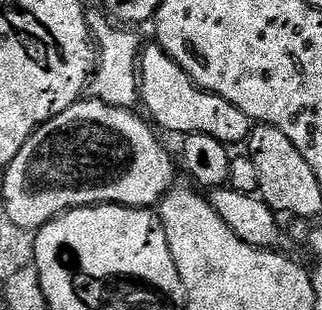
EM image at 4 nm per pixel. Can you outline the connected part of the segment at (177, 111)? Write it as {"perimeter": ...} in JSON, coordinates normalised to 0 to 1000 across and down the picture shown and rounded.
{"perimeter":[[[481,135],[450,139],[438,152],[429,255],[432,332],[447,332],[444,358],[488,416],[559,426],[562,442],[652,432],[652,445],[677,445],[677,458],[711,471],[755,468],[783,426],[789,390],[764,381],[739,342],[702,329],[702,316],[677,316],[677,303],[618,284],[590,239],[578,239],[578,226],[565,226],[565,213],[553,213],[553,200],[540,200],[540,187],[528,187],[528,174],[516,174],[516,161],[503,161]]]}

